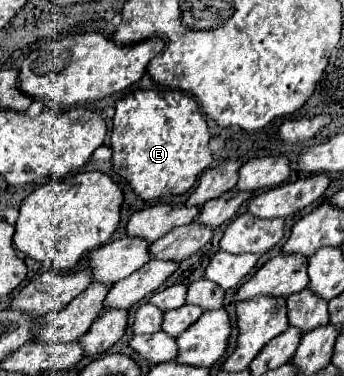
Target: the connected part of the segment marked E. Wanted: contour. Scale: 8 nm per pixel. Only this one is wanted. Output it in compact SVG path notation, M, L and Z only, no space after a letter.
M136 90L116 102L114 126L110 134L112 170L122 176L142 200L156 200L166 194L186 194L212 162L208 140L208 124L198 104L188 94L176 90Z

